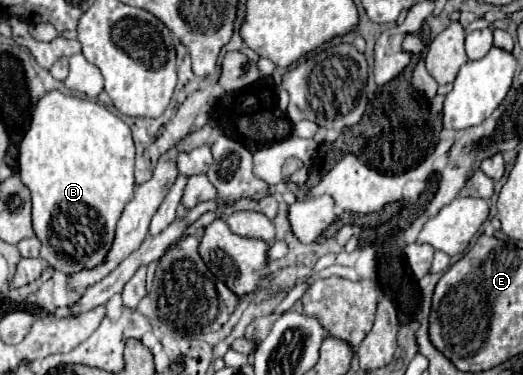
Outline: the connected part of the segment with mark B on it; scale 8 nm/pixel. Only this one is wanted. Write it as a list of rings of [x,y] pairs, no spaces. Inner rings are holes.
[[[52,91],[36,103],[32,123],[20,143],[18,171],[22,183],[32,191],[32,221],[42,243],[40,257],[46,265],[64,275],[102,265],[112,247],[122,209],[134,193],[134,141],[130,127],[96,101]]]

